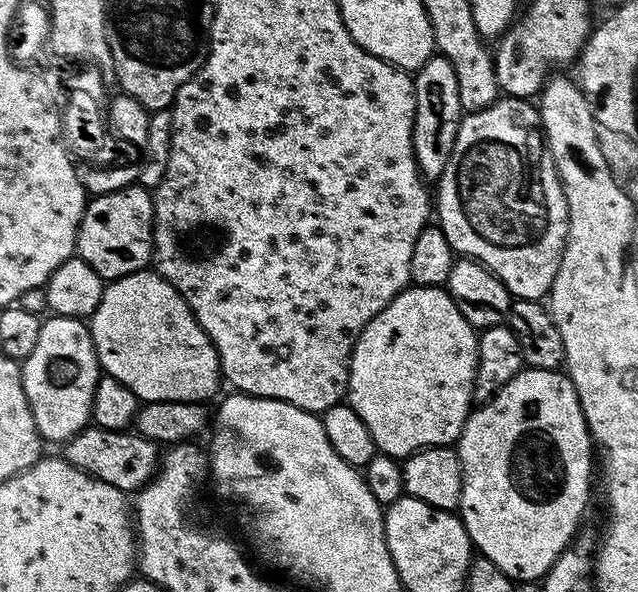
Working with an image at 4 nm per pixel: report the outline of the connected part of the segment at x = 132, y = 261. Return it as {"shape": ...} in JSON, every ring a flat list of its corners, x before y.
{"shape":[[131,184,125,186,123,190,113,190,107,194,95,194,86,203,86,210,82,213,82,219,78,225,78,240,76,243,77,257,81,258,83,262,88,263,92,268,92,272,99,274,103,280,113,280,116,278,123,278,129,274,134,274,137,270,145,270,151,265,152,255,154,253,154,195,147,187,141,184]]}

